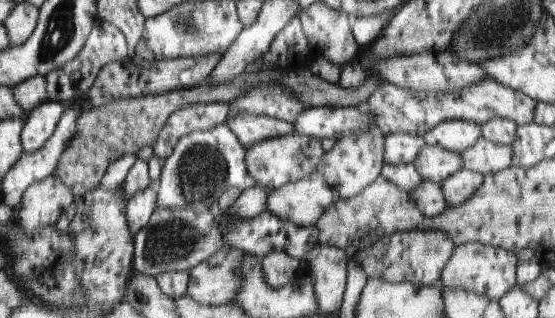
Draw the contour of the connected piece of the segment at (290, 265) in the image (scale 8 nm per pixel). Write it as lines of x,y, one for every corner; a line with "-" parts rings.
270,252
263,260
266,282
272,289
282,288
294,278
294,272
300,267
299,260
286,252

